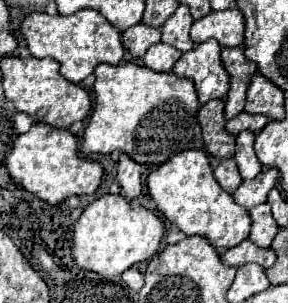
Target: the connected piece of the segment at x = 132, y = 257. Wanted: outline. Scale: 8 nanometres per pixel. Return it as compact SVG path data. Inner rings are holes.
M103 195L97 201L89 203L75 223L69 239L71 257L77 267L85 271L95 271L101 275L101 279L111 281L119 277L125 269L151 259L159 249L163 233L163 221L155 213L139 205L131 207L131 203L121 195Z

